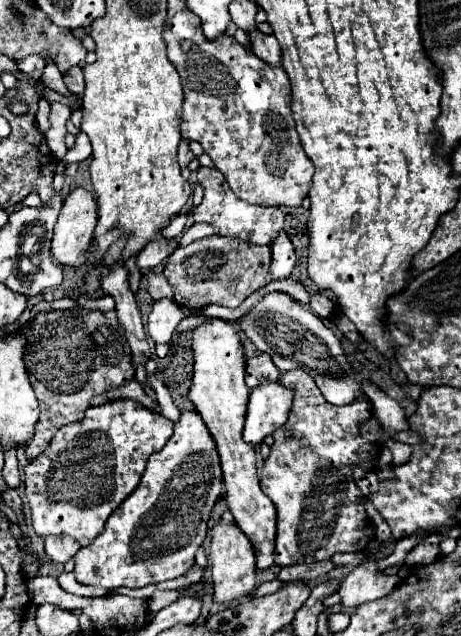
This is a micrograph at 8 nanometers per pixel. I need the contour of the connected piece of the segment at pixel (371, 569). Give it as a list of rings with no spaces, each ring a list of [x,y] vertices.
[[[375,563],[367,567],[355,567],[341,583],[339,595],[341,595],[341,605],[343,607],[359,607],[361,603],[375,601],[379,597],[385,597],[391,593],[393,585],[397,585],[401,579],[397,575],[389,577],[379,571]]]

